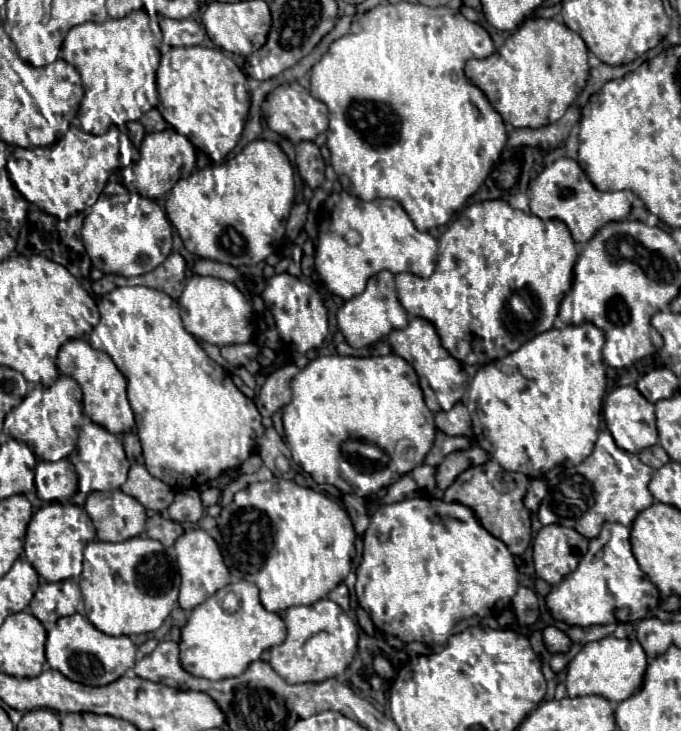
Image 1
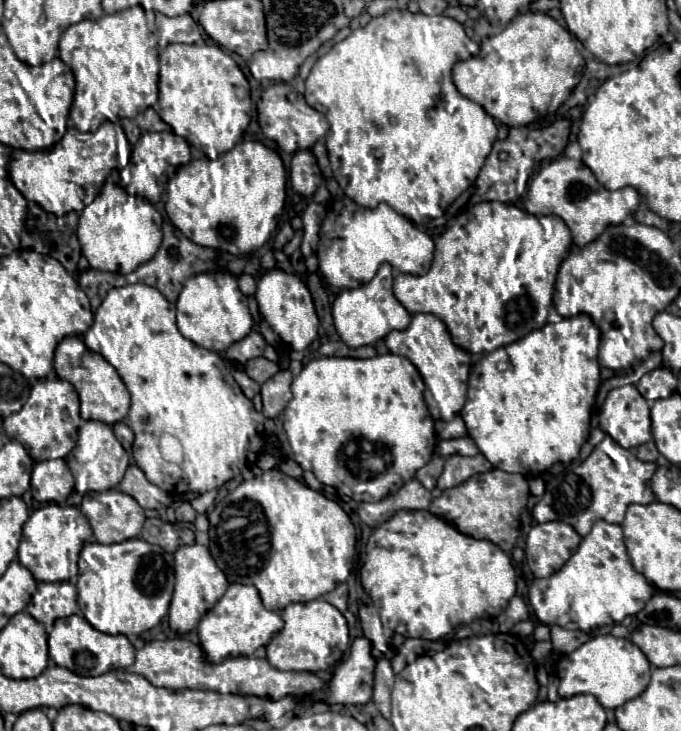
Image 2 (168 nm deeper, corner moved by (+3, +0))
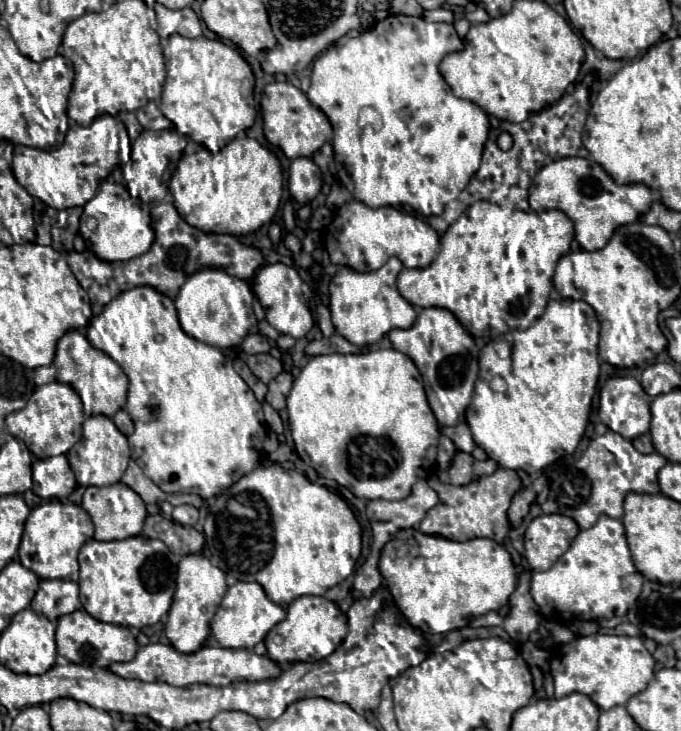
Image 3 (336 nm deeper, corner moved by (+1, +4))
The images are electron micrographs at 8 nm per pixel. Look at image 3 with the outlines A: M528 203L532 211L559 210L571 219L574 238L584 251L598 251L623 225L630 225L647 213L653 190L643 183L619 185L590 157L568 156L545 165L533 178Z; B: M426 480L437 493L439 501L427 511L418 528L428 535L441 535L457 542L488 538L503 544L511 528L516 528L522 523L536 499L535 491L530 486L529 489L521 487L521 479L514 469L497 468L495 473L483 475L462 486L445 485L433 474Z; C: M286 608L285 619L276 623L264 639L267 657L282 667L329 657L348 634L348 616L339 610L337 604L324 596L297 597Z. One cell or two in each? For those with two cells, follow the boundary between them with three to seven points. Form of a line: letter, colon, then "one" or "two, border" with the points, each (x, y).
A: one
B: two, border (522, 489), (512, 497), (508, 506), (507, 516), (512, 526)
C: one

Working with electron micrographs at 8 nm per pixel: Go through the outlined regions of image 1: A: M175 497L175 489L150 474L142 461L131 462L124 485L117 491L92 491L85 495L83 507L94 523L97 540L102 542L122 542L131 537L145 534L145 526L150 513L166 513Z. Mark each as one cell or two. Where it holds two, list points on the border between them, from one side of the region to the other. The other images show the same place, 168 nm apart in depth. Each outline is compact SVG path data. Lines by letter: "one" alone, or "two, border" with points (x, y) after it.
A: two, border (120, 490), (135, 498), (148, 512)

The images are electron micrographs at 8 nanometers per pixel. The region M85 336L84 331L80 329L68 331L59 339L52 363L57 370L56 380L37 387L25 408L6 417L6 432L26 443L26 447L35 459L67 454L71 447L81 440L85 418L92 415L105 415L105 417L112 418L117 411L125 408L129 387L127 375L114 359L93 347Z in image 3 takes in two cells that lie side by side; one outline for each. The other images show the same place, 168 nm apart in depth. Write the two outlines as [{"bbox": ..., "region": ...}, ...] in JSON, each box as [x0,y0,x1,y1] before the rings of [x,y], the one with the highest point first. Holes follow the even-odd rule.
[{"bbox":[52,330,129,418],"region":[[[72,330],[65,333],[56,345],[56,355],[52,365],[57,370],[56,381],[67,383],[79,395],[84,407],[84,416],[105,415],[112,418],[127,403],[129,379],[123,368],[107,353],[93,347],[84,331]]]},{"bbox":[6,381,85,459],"region":[[[51,381],[34,390],[25,408],[6,417],[6,432],[26,443],[35,459],[67,454],[82,437],[85,420],[81,399],[71,385]]]}]

